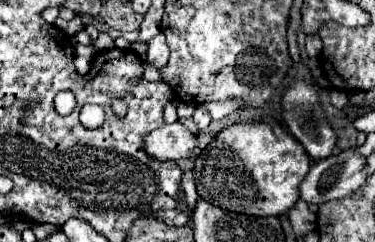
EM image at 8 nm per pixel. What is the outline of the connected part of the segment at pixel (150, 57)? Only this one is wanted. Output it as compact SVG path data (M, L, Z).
M161 32L147 42L147 58L145 60L149 64L153 64L155 68L163 68L167 64L167 60L169 60L169 48L167 48L165 36Z

